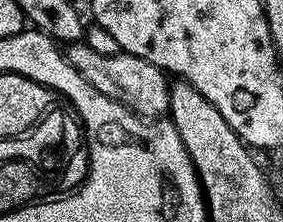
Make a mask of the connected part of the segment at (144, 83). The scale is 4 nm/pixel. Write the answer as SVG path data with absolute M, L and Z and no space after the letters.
M86 40L70 43L66 47L65 57L68 64L77 68L77 72L81 72L86 82L97 88L97 92L127 107L132 114L138 114L140 118L148 120L159 120L168 113L171 82L165 71L157 68L157 64L149 64L149 60L141 60L141 56L122 52L105 56L89 48Z

